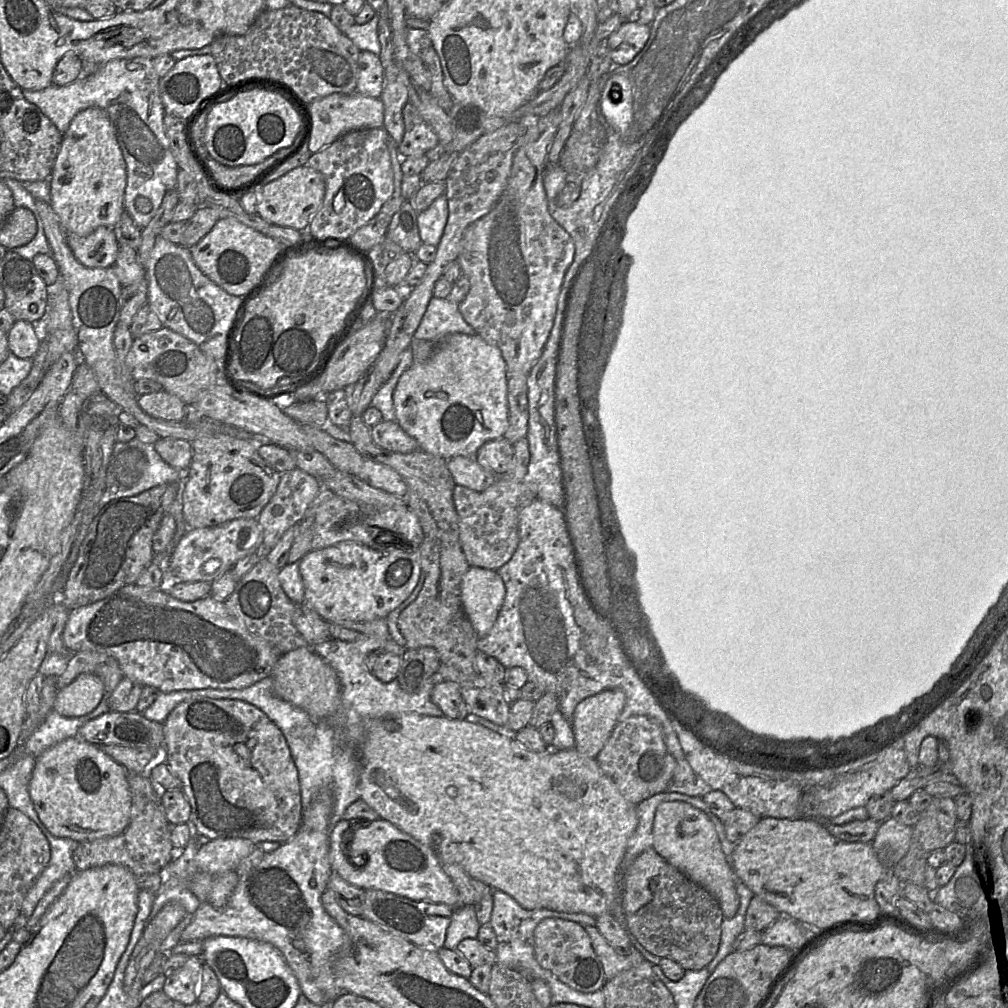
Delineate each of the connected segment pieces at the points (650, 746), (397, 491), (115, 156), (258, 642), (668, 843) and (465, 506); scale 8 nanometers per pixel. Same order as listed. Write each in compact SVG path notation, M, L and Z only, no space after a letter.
M642 715L631 716L617 723L596 760L601 770L615 782L620 793L634 805L666 791L676 767L665 745L660 726Z
M370 459L363 460L355 475L370 486L400 498L405 497L408 492L408 487L400 474L391 467Z
M90 107L77 113L63 133L50 176L50 204L68 233L87 236L99 226L114 227L125 210L127 165L106 112Z
M136 583L123 586L100 601L70 610L63 642L70 652L93 651L112 656L118 661L124 677L164 693L206 688L244 689L270 677L282 655L267 641L250 635L229 614L224 602L211 596L183 602L172 597L166 588L148 589Z
M682 801L661 802L655 813L652 847L663 859L692 882L706 889L717 900L724 918L729 919L736 915L740 898L735 887L735 874L722 850L715 826L703 811Z
M526 437L513 444L512 466L496 476L495 482L484 491L456 485L453 501L458 515L459 541L470 566L497 570L513 556L519 543L521 512L536 498L536 486L526 480L530 452Z

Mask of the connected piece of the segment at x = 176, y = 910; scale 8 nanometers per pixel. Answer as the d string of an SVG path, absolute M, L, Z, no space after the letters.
M170 902L146 924L124 973L124 989L132 998L138 996L143 976L153 959L160 953L169 953L163 952L163 943L185 915L186 911L180 904Z

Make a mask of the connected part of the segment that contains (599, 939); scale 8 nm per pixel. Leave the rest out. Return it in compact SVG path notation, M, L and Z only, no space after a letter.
M596 925L583 927L588 933L592 947L603 965L605 983L619 973L638 966L645 960L634 946L631 946L629 950L624 950L625 954L620 954L602 936Z

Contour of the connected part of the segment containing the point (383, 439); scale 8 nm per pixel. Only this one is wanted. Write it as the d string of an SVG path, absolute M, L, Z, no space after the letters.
M381 421L371 428L372 440L379 448L407 454L419 450L418 442L396 421Z

